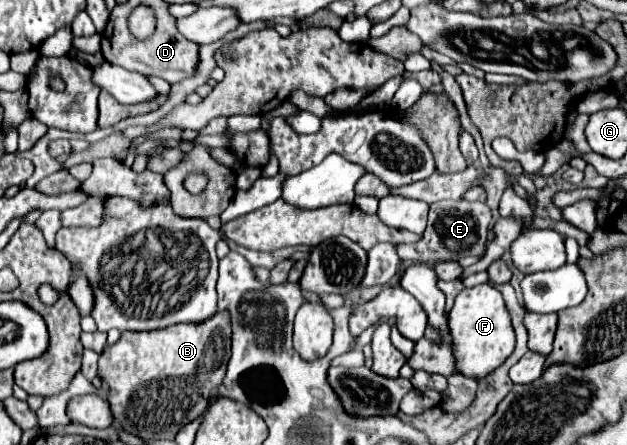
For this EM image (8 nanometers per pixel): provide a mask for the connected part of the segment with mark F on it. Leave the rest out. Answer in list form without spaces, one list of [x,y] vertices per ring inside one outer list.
[[[490,283],[464,289],[448,315],[448,331],[452,339],[452,353],[456,361],[456,371],[470,379],[488,377],[498,365],[502,365],[514,351],[516,339],[510,325],[510,315],[504,307],[502,293]]]

